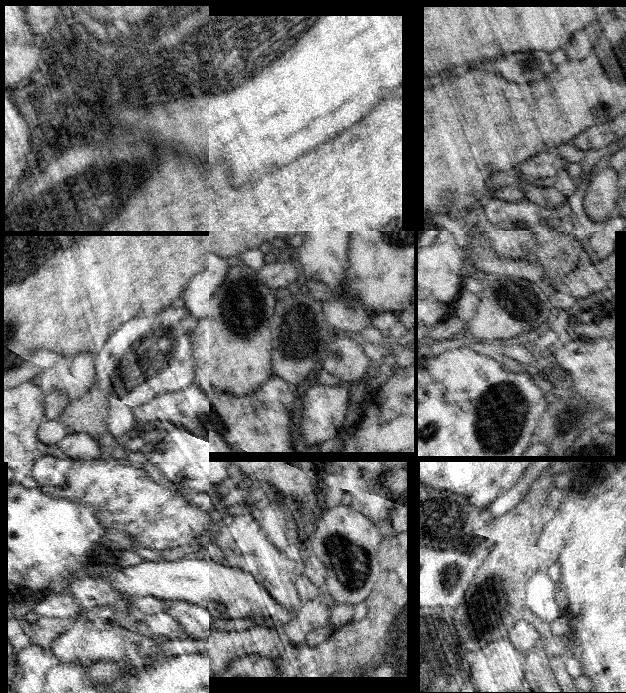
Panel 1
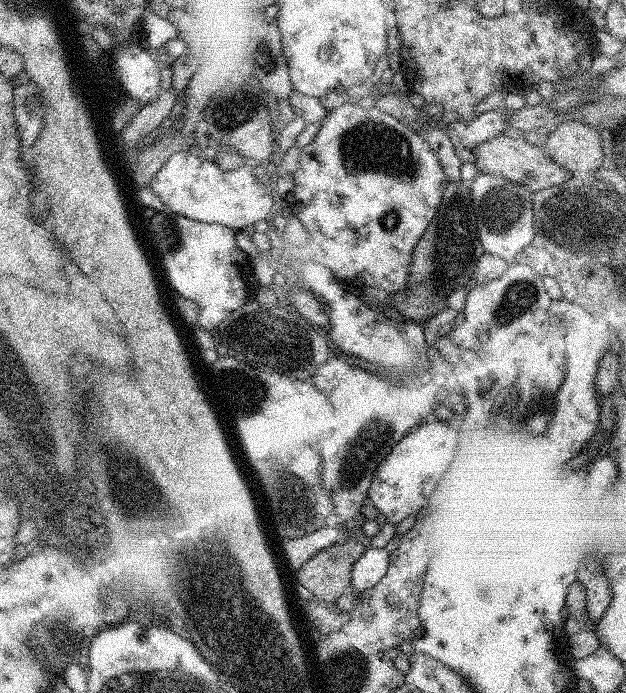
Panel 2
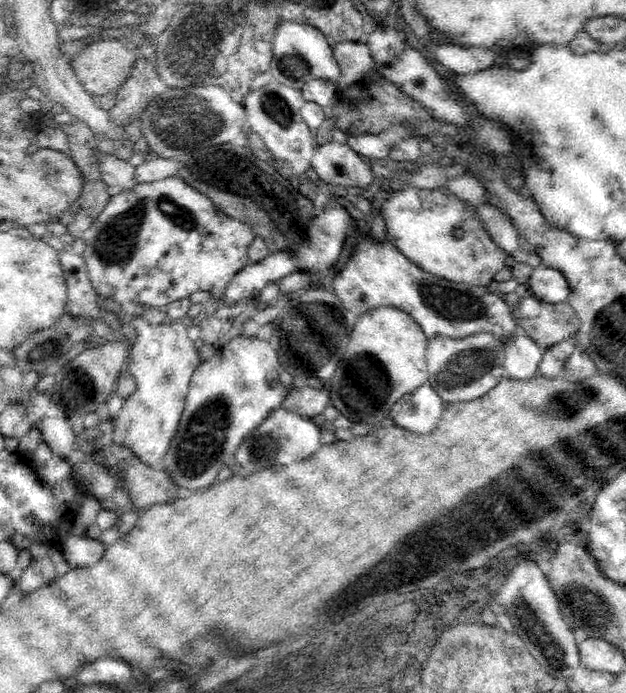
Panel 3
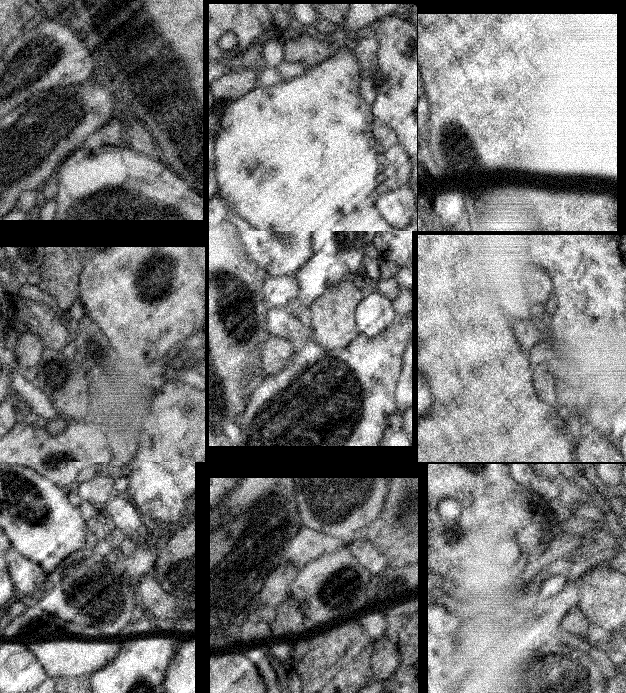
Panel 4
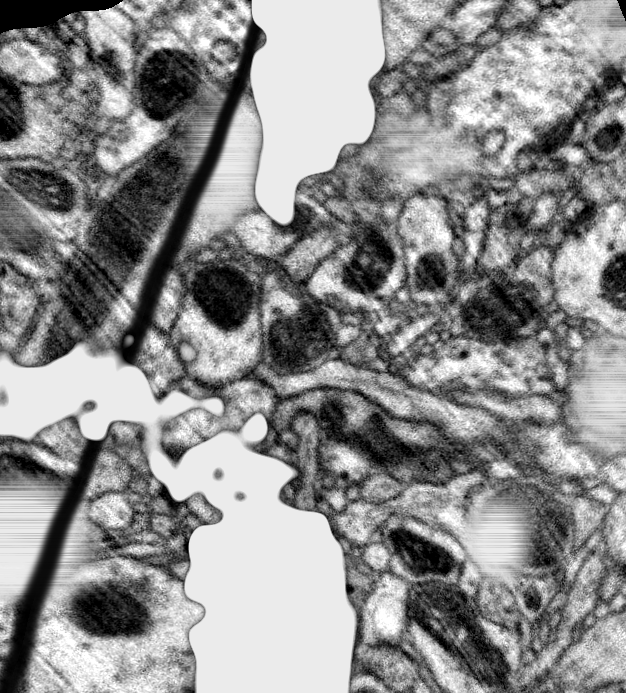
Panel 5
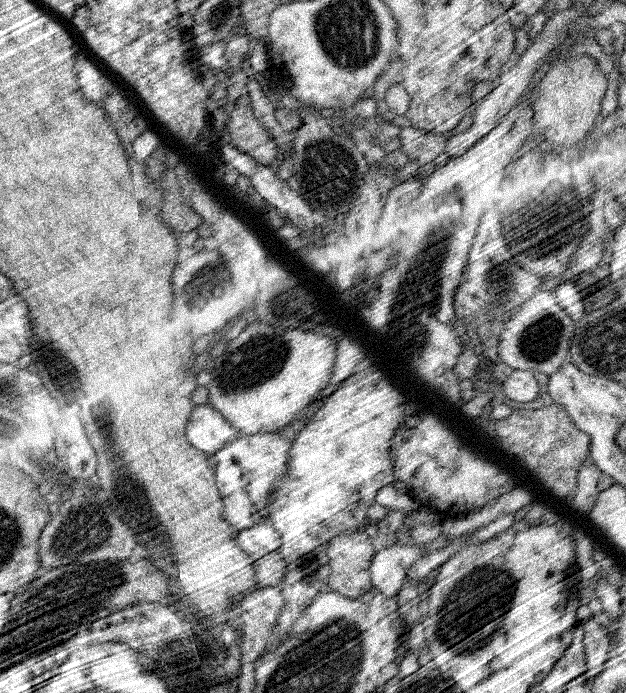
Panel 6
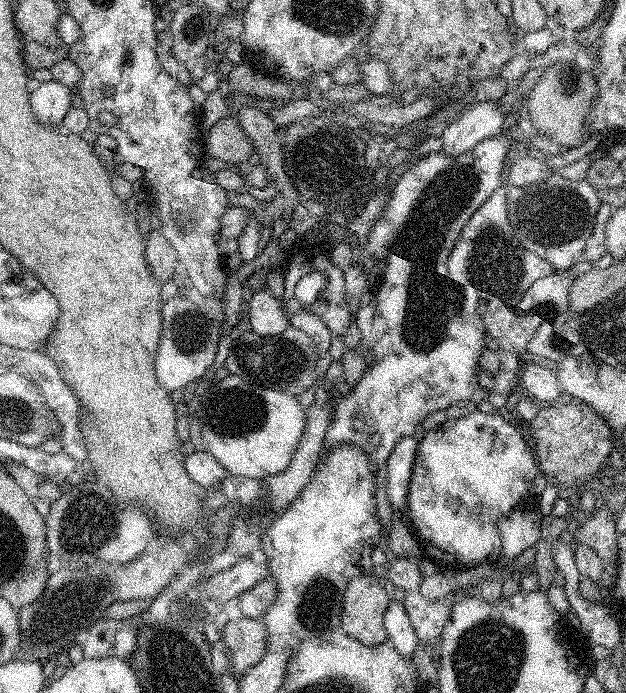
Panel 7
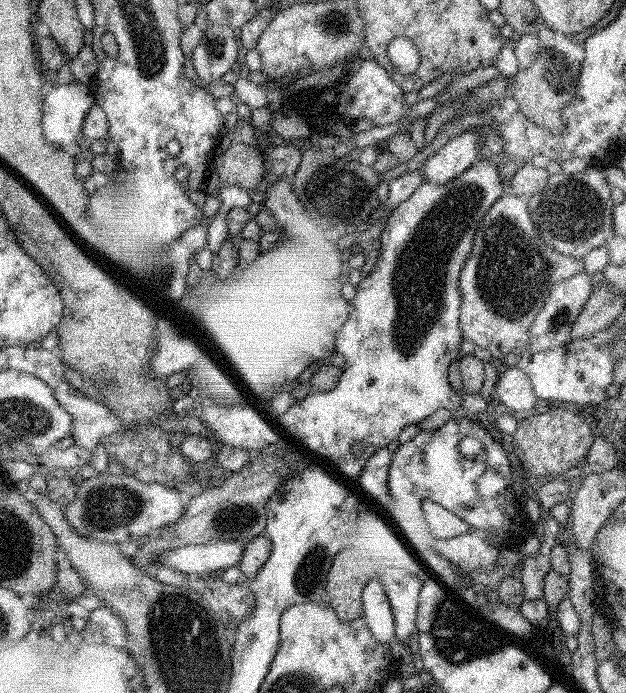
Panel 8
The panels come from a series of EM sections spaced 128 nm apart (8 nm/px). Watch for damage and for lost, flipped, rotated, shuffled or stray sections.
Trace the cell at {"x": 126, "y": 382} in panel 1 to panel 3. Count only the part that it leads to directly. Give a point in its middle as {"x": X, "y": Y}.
{"x": 462, "y": 371}

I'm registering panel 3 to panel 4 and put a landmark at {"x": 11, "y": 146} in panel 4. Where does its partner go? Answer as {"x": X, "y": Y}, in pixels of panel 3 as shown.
{"x": 595, "y": 630}

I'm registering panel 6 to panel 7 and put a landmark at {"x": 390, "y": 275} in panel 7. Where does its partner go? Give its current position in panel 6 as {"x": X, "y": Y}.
{"x": 373, "y": 279}

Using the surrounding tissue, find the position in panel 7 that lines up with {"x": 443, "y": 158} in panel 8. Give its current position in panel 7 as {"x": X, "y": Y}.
{"x": 438, "y": 145}

